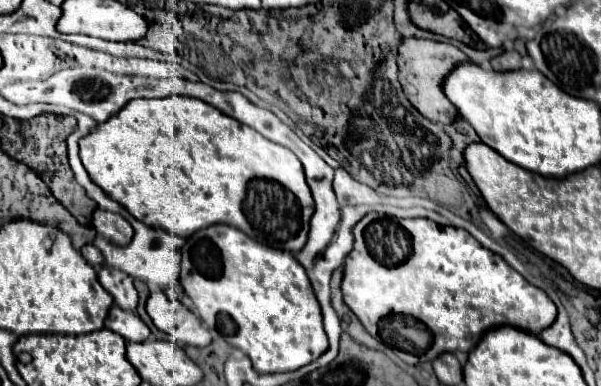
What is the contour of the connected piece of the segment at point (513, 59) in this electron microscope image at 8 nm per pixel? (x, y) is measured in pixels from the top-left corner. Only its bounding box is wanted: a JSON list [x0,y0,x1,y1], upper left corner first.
[490,51,520,71]

